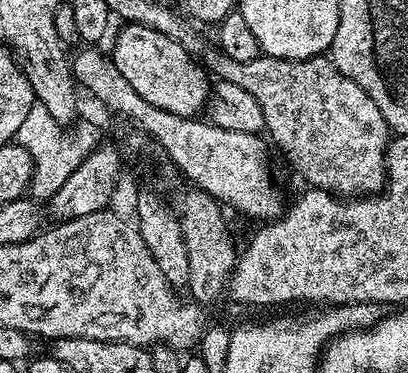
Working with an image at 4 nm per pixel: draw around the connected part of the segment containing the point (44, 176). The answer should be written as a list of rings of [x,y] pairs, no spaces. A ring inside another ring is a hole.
[[[35,102],[34,107],[28,109],[28,117],[24,117],[24,125],[20,125],[16,142],[30,154],[34,162],[34,176],[30,179],[28,191],[35,200],[50,200],[56,189],[60,189],[60,185],[64,185],[64,181],[72,177],[74,170],[82,163],[83,157],[99,146],[100,138],[98,139],[97,133],[94,132],[93,125],[81,123],[73,129],[67,129],[55,121],[52,113],[48,113],[48,109],[44,109],[44,105],[39,102]]]

